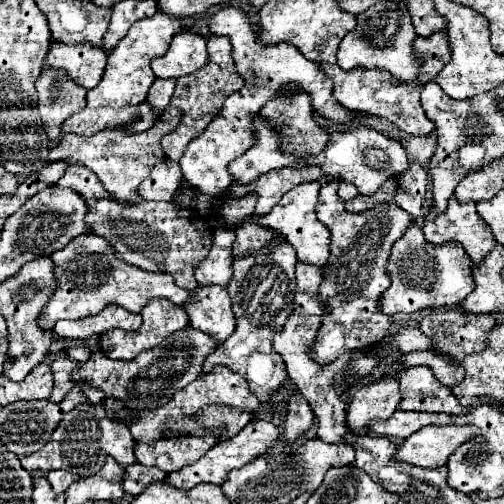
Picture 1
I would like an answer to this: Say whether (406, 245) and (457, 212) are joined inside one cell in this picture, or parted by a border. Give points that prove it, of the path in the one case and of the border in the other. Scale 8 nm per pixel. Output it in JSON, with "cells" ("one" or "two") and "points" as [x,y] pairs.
{"cells":"two","points":[[421,225],[424,237],[428,243],[441,245],[442,243],[456,242],[464,248],[473,264]]}

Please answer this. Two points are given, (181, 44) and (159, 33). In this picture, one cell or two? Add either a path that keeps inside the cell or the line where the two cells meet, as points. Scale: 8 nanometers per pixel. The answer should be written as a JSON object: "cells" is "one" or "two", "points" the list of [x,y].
{"cells":"two","points":[[157,78],[151,68],[152,59],[164,56],[168,52],[172,39],[178,33],[185,30]]}

